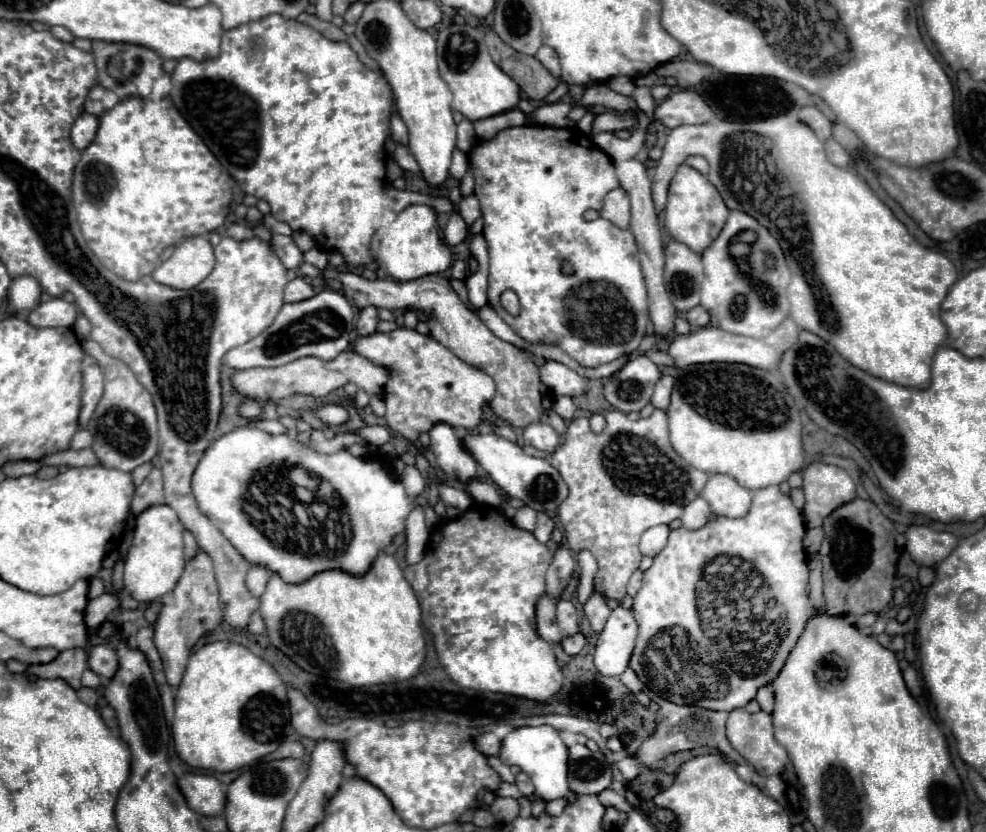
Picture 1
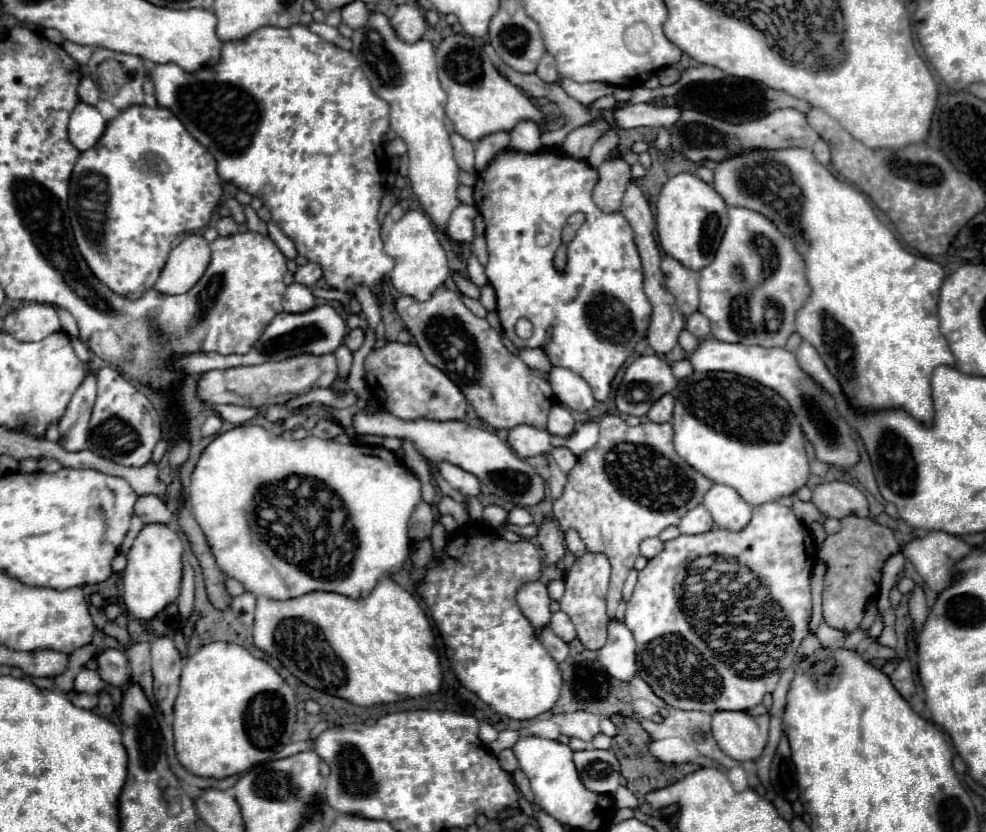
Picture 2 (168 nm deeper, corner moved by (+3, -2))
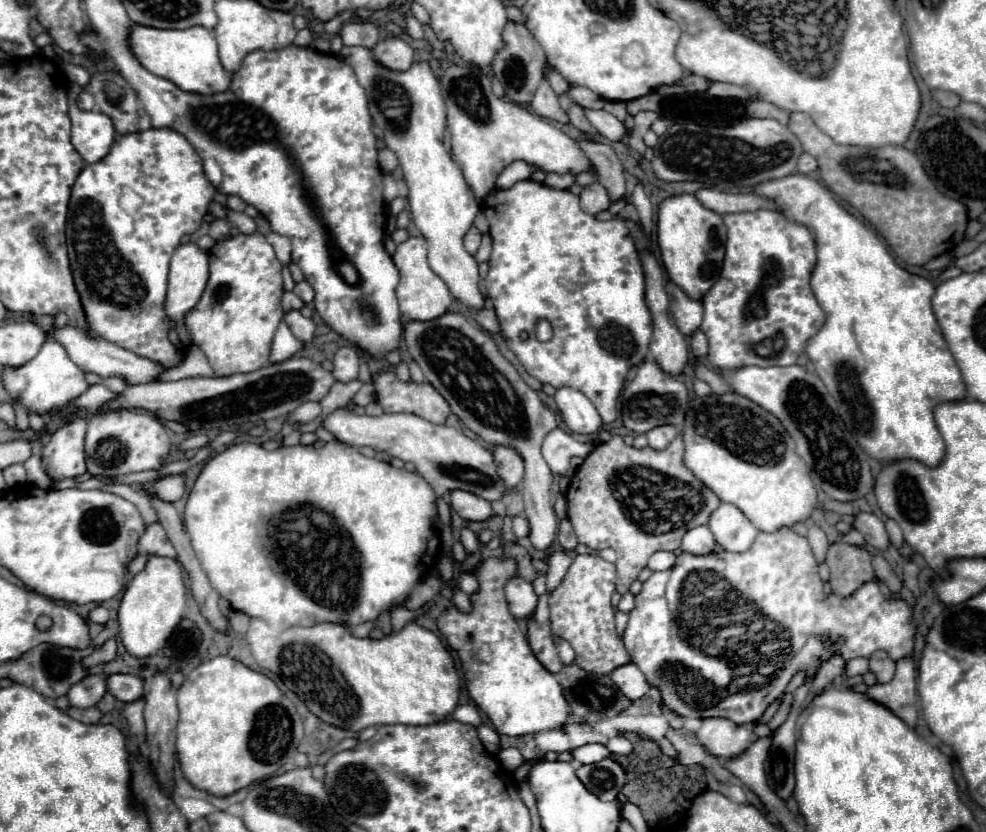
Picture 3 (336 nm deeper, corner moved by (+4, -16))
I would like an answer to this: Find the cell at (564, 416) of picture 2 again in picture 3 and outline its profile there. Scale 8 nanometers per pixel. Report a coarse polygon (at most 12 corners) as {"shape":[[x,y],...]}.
{"shape":[[554,428],[542,456],[554,474],[572,476],[572,456],[588,456],[582,444],[562,428]]}

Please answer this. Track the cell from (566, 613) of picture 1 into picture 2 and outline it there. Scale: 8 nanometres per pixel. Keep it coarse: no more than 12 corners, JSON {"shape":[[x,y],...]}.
{"shape":[[565,612],[551,616],[553,632],[565,642],[575,640],[575,626]]}

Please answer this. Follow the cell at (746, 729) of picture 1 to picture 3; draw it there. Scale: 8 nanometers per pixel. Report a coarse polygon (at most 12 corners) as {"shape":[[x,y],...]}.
{"shape":[[726,718],[702,720],[696,736],[710,754],[740,756],[758,740]]}

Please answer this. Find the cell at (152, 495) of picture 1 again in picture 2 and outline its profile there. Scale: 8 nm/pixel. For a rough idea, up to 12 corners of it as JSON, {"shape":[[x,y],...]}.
{"shape":[[139,496],[135,514],[145,524],[169,524],[171,510],[157,496]]}

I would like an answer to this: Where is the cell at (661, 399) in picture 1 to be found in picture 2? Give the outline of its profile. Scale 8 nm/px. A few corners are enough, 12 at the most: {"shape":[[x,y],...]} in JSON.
{"shape":[[665,394],[651,406],[647,418],[671,422],[673,396]]}

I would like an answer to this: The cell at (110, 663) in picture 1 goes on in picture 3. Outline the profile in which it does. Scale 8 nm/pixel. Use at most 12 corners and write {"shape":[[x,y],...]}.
{"shape":[[134,674],[108,676],[108,692],[120,702],[144,694],[144,682]]}

